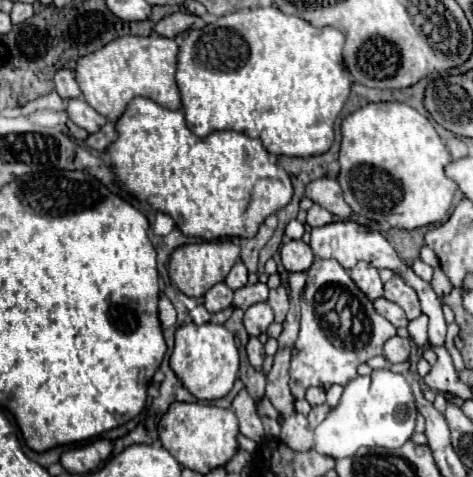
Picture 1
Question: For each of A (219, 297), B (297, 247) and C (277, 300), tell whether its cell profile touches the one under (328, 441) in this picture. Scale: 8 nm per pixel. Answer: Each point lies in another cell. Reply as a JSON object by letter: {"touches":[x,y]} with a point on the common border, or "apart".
{"A":"apart","B":"apart","C":"apart"}

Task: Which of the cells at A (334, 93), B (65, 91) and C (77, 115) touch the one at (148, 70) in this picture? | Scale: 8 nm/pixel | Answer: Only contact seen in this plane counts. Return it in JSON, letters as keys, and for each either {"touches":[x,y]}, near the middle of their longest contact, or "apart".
{"A":{"touches":[175,76]},"B":{"touches":[78,84]},"C":{"touches":[94,109]}}

